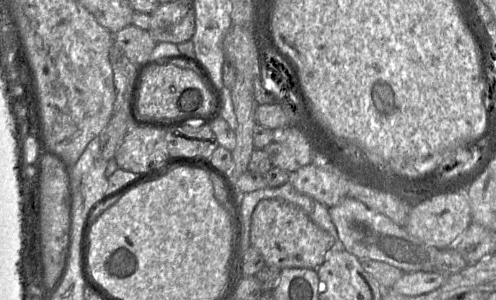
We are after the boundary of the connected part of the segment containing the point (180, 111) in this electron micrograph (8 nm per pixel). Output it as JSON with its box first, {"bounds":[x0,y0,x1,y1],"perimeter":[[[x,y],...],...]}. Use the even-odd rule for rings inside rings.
{"bounds":[139,64,213,117],"perimeter":[[[154,64],[144,74],[139,95],[139,112],[146,117],[176,117],[189,114],[206,114],[213,99],[205,78],[194,70],[176,64]]]}

